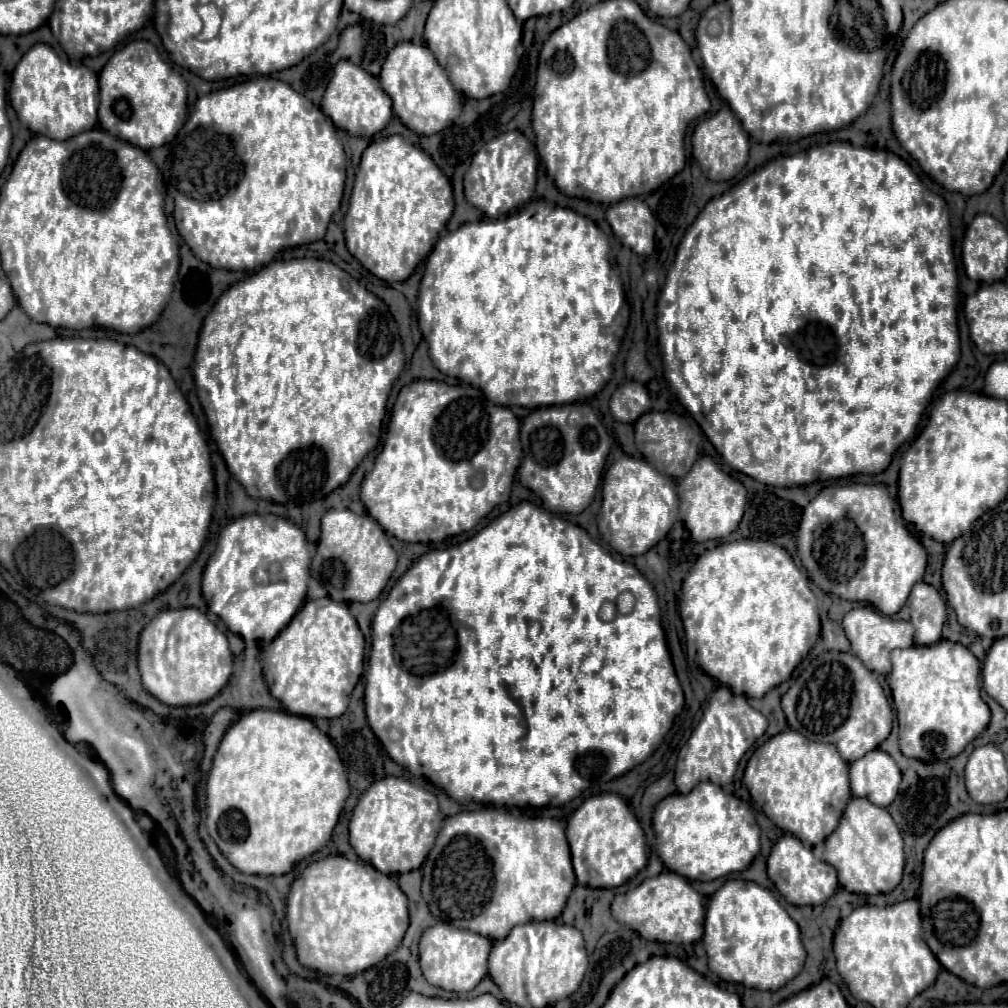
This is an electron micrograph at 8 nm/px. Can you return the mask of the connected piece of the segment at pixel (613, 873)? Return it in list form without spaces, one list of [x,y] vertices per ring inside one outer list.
[[[602,793],[588,797],[568,819],[566,837],[580,885],[614,889],[632,879],[646,865],[646,839],[624,797]]]

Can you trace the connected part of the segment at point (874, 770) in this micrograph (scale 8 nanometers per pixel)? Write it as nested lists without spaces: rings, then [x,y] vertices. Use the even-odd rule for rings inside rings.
[[[870,751],[850,765],[850,789],[854,797],[870,799],[878,807],[888,807],[898,795],[900,769],[884,751]]]

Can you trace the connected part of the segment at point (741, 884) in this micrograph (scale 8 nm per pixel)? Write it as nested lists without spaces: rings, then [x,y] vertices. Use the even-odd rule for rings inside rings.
[[[744,879],[726,881],[710,897],[702,943],[708,953],[708,967],[712,973],[724,981],[764,991],[780,989],[800,973],[806,959],[800,929],[774,893]]]

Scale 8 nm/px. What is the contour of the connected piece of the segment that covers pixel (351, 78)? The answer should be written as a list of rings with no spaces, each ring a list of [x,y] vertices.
[[[342,59],[336,63],[334,75],[322,97],[322,111],[334,121],[336,127],[348,131],[350,135],[372,137],[374,133],[382,131],[388,125],[392,117],[392,103],[390,97],[382,91],[376,77],[372,77],[358,65]]]

